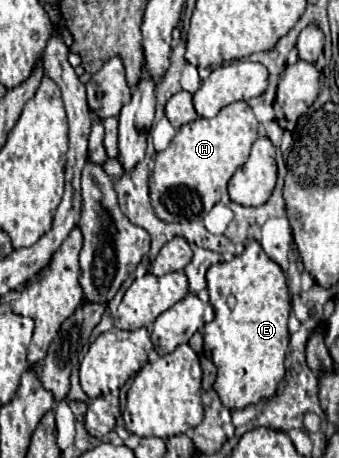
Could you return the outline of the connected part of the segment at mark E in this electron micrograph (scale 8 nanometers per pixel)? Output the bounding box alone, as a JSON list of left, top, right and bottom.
[202,240,290,410]

